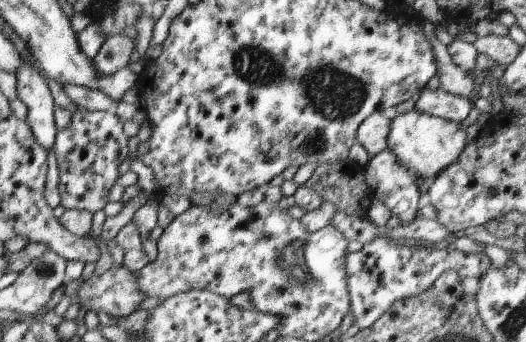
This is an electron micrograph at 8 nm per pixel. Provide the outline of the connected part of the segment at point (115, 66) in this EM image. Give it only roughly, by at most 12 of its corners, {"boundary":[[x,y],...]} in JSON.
{"boundary":[[106,37],[92,58],[97,74],[113,74],[128,64],[134,39]]}

